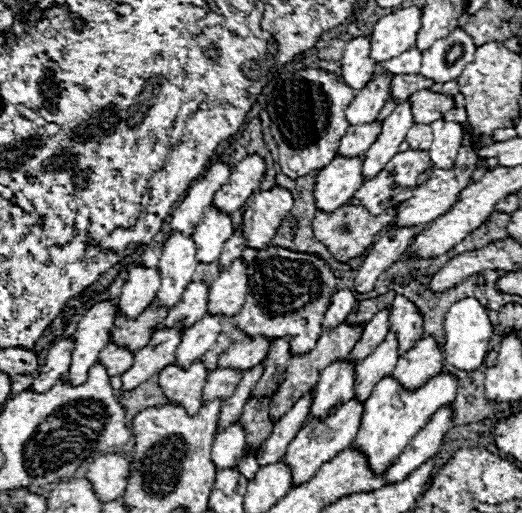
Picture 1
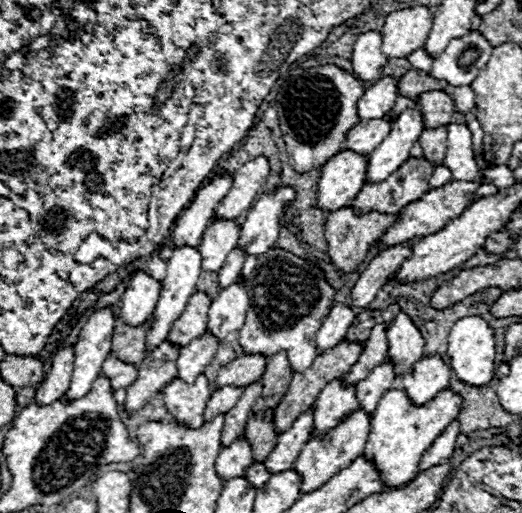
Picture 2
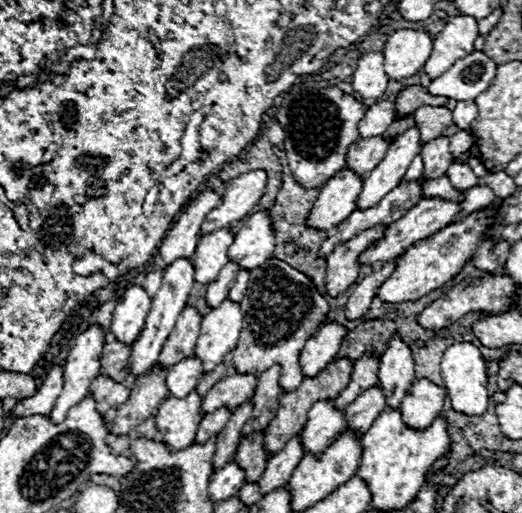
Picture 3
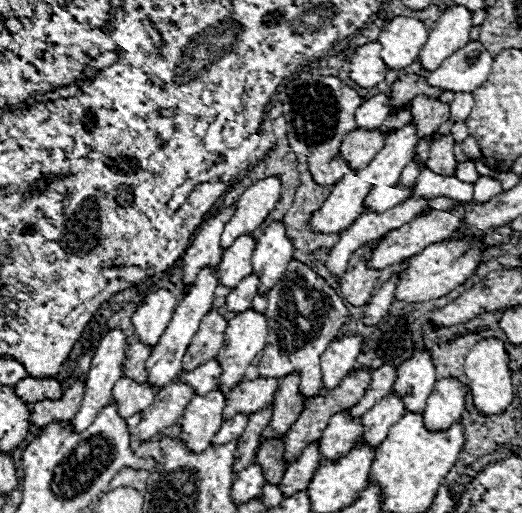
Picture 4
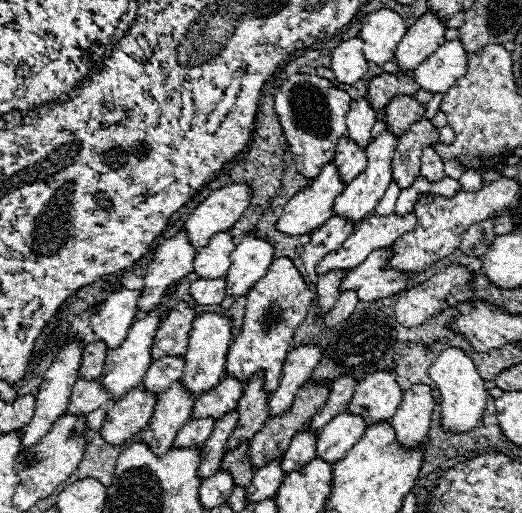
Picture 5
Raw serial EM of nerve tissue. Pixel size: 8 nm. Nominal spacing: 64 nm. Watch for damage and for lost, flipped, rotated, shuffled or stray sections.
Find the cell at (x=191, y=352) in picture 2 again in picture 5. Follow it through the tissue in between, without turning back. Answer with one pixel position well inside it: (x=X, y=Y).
(x=165, y=371)

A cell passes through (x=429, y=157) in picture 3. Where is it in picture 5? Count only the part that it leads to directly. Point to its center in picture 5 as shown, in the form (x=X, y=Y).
(x=431, y=167)

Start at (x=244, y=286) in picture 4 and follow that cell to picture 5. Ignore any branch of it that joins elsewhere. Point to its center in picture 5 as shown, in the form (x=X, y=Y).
(x=208, y=293)

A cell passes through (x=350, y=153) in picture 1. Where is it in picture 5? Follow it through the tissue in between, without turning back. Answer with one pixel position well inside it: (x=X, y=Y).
(x=350, y=158)

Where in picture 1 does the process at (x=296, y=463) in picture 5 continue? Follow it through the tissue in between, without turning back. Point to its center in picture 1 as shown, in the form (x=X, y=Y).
(x=336, y=386)

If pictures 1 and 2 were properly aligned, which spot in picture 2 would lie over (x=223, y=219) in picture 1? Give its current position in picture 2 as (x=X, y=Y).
(x=232, y=221)

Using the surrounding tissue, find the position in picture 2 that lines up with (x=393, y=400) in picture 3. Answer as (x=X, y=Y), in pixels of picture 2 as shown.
(x=394, y=386)

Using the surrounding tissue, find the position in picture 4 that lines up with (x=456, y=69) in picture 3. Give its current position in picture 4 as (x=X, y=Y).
(x=456, y=56)

